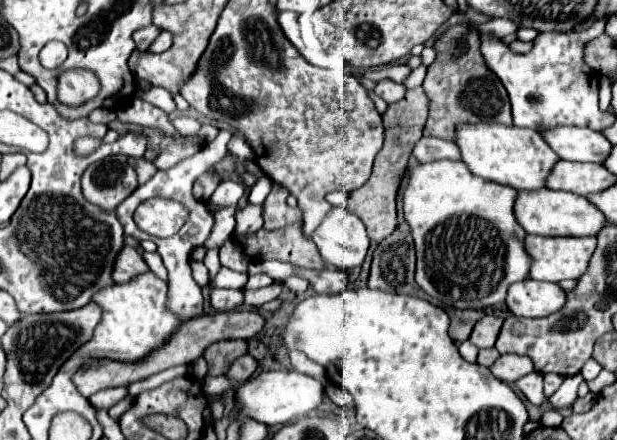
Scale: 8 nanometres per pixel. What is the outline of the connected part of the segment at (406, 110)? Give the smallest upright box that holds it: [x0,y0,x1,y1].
[345,86,429,244]

